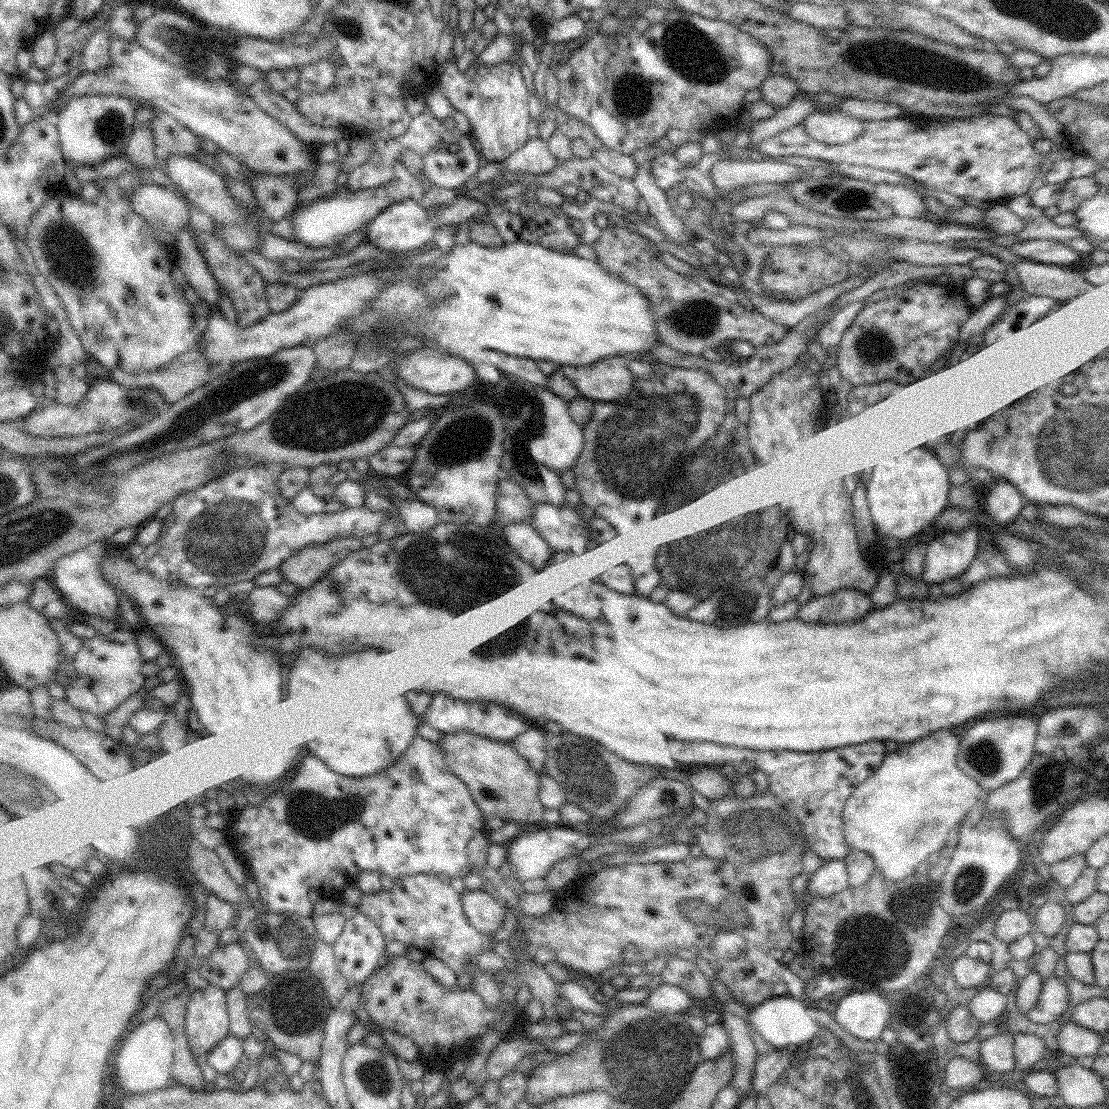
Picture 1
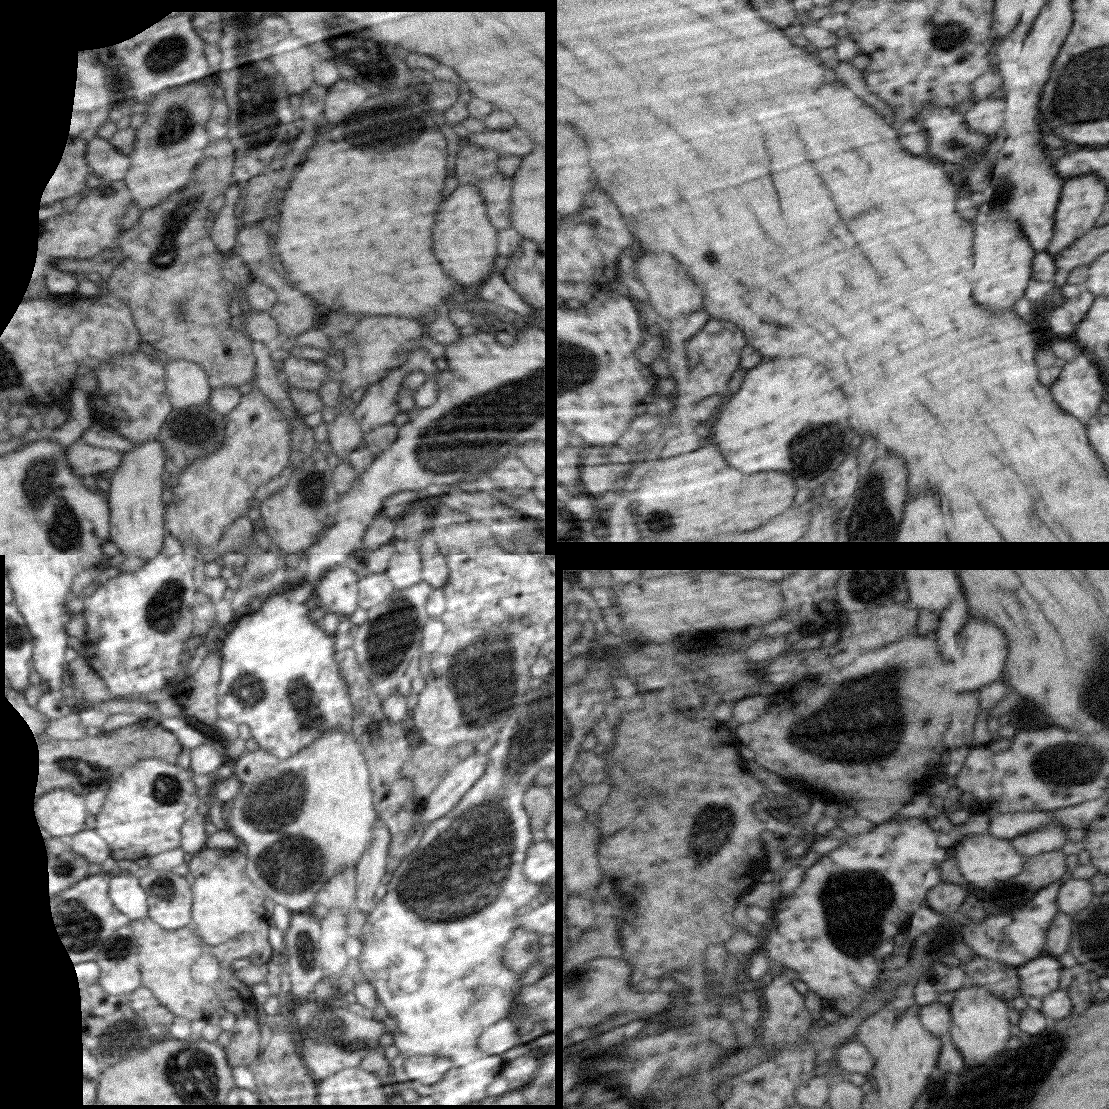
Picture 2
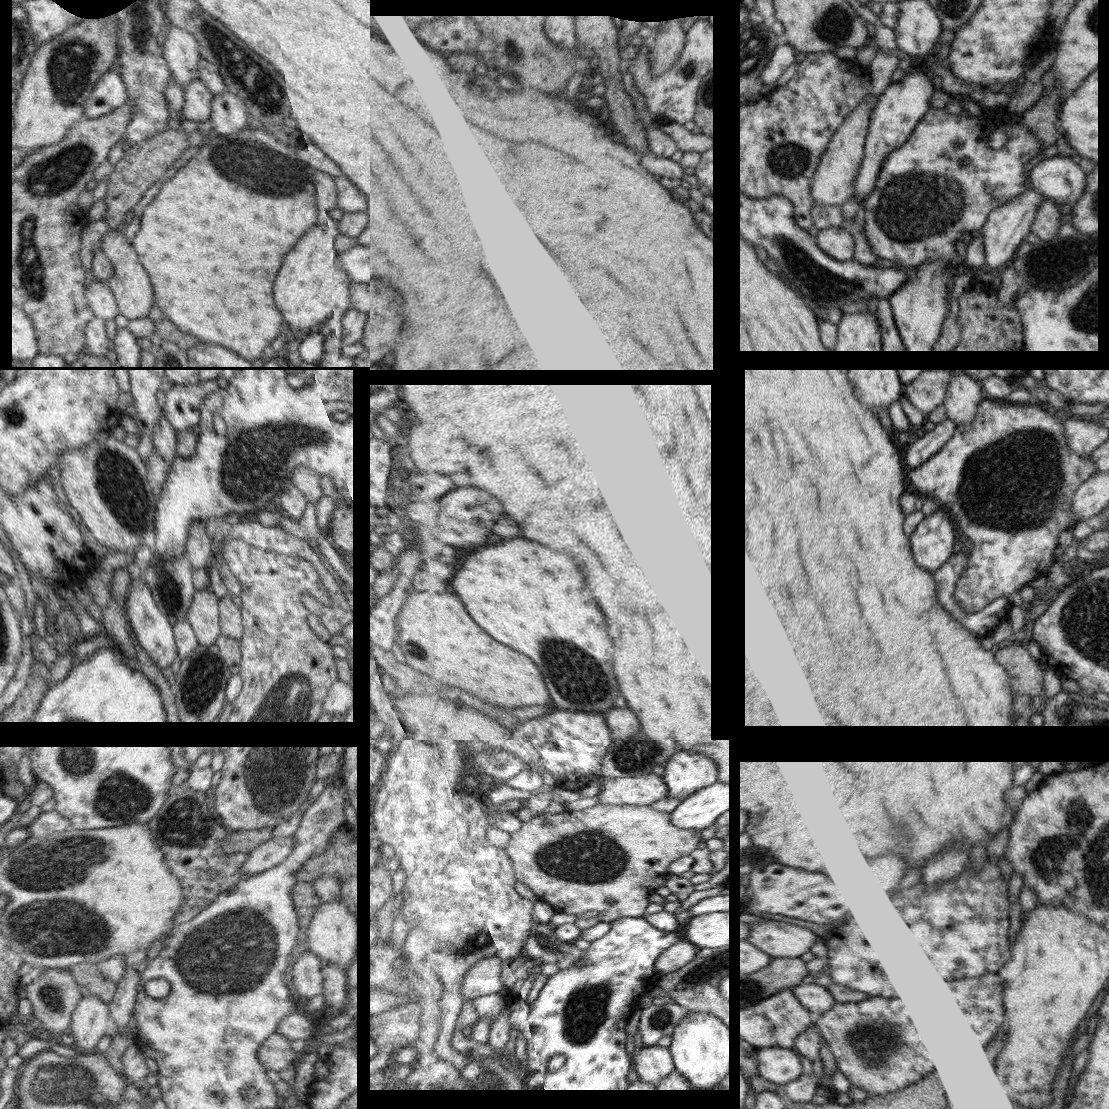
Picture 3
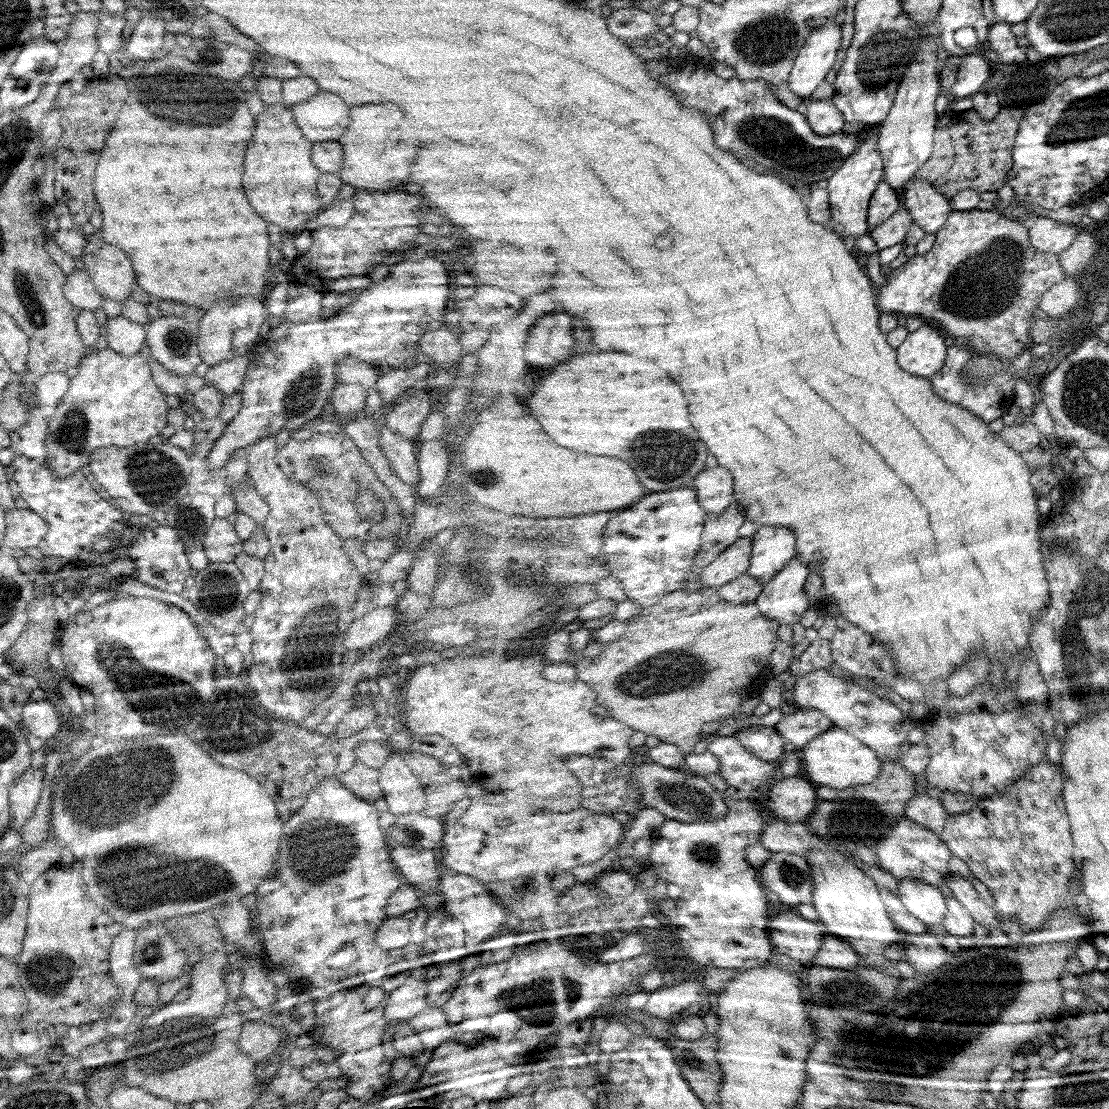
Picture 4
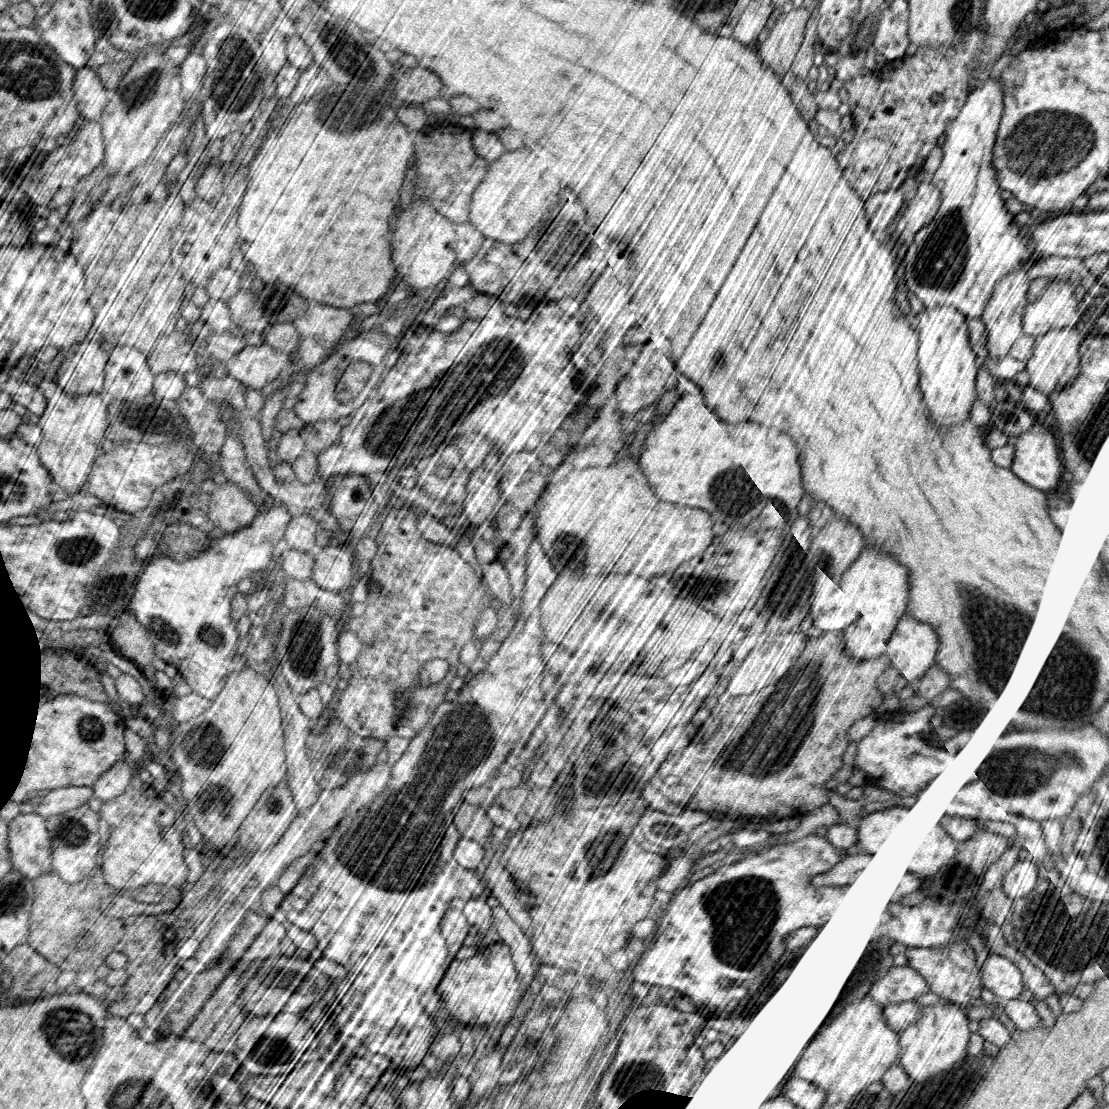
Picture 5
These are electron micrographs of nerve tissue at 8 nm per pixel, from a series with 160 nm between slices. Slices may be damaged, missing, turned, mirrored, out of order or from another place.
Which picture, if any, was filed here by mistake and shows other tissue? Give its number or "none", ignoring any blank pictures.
1

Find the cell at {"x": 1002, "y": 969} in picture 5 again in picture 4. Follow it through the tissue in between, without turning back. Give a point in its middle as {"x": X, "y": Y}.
{"x": 924, "y": 903}

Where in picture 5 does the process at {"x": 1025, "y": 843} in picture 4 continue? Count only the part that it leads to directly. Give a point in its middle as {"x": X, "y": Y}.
{"x": 1070, "y": 931}

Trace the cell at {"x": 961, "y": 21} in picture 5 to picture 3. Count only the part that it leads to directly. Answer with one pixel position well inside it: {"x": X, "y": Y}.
{"x": 813, "y": 8}

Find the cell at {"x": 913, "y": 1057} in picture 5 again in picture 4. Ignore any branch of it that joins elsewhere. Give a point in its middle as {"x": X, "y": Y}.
{"x": 850, "y": 909}

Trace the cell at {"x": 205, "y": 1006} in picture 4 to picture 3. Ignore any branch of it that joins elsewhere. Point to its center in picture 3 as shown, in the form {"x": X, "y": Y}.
{"x": 88, "y": 1020}

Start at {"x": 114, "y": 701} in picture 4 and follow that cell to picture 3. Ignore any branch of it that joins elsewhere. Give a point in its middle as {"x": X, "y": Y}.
{"x": 110, "y": 760}

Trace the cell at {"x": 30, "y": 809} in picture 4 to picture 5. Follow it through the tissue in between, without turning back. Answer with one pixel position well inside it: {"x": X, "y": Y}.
{"x": 111, "y": 784}

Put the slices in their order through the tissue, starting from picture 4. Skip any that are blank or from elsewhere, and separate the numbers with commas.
4, 3, 2, 5

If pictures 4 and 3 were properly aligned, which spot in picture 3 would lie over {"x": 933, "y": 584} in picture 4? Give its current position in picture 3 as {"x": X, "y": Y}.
{"x": 904, "y": 821}

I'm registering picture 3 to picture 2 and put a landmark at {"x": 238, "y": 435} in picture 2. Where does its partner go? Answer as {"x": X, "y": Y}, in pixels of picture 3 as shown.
{"x": 41, "y": 394}

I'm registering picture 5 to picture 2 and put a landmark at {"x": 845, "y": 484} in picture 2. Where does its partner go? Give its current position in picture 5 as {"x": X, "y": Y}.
{"x": 762, "y": 539}

